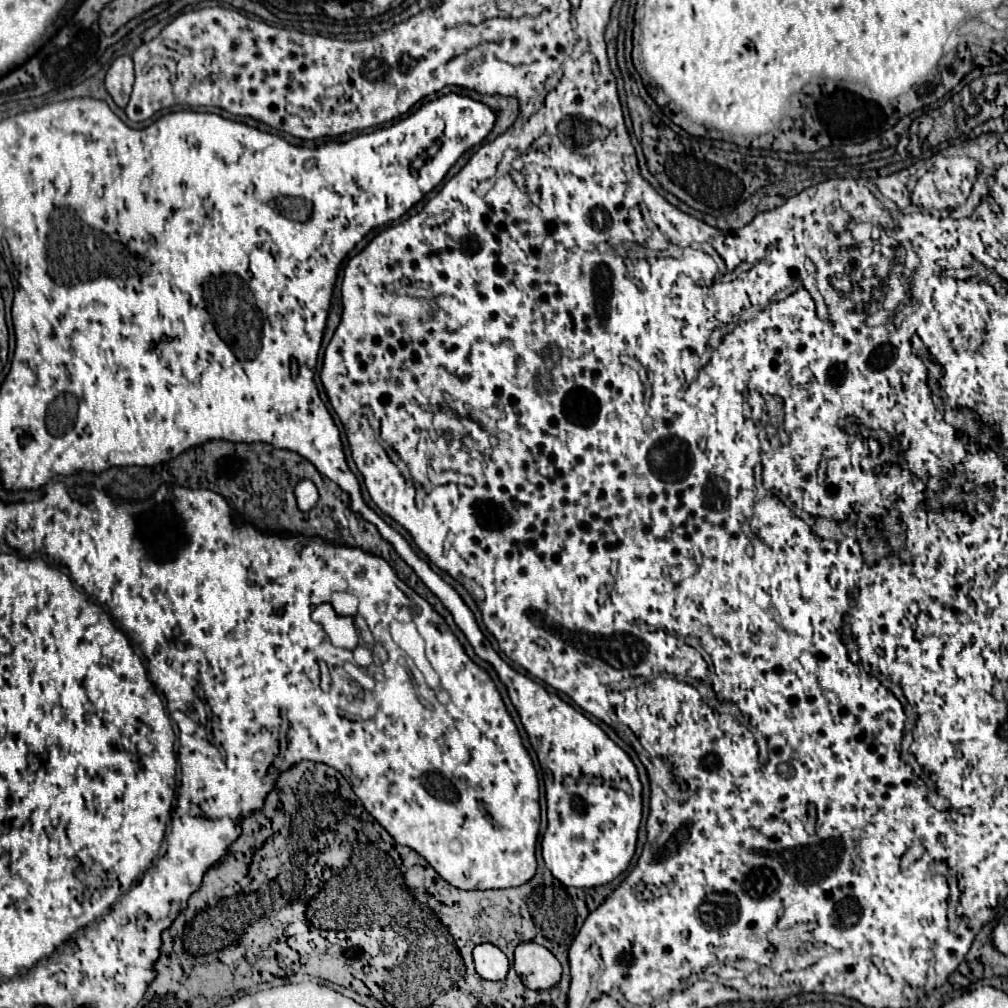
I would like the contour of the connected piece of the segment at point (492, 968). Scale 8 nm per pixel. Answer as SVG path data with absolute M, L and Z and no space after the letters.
M479 944L473 950L473 960L475 960L475 972L483 980L505 980L509 972L509 960L507 956L493 944Z

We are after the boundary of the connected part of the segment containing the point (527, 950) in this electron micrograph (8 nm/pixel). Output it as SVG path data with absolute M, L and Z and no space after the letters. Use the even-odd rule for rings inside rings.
M535 942L517 946L513 968L523 984L531 990L549 990L561 980L559 960L547 948Z

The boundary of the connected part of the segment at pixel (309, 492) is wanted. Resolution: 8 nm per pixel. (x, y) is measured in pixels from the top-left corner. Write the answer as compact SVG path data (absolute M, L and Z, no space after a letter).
M309 479L301 480L295 487L294 494L297 506L299 506L299 510L303 510L303 512L313 509L319 499L317 488Z

